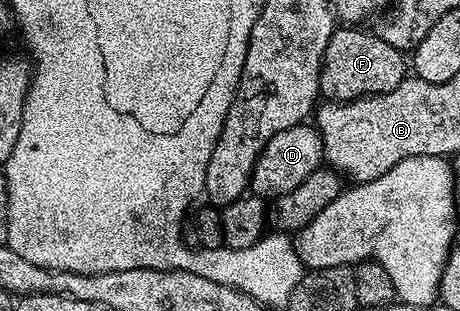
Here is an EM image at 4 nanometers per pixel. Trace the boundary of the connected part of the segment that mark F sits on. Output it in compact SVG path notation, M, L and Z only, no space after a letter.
M337 28L332 31L330 44L325 46L324 66L318 72L318 81L323 97L328 100L353 102L369 94L385 94L398 88L410 70L401 50L391 46L379 33L367 34L364 28Z

